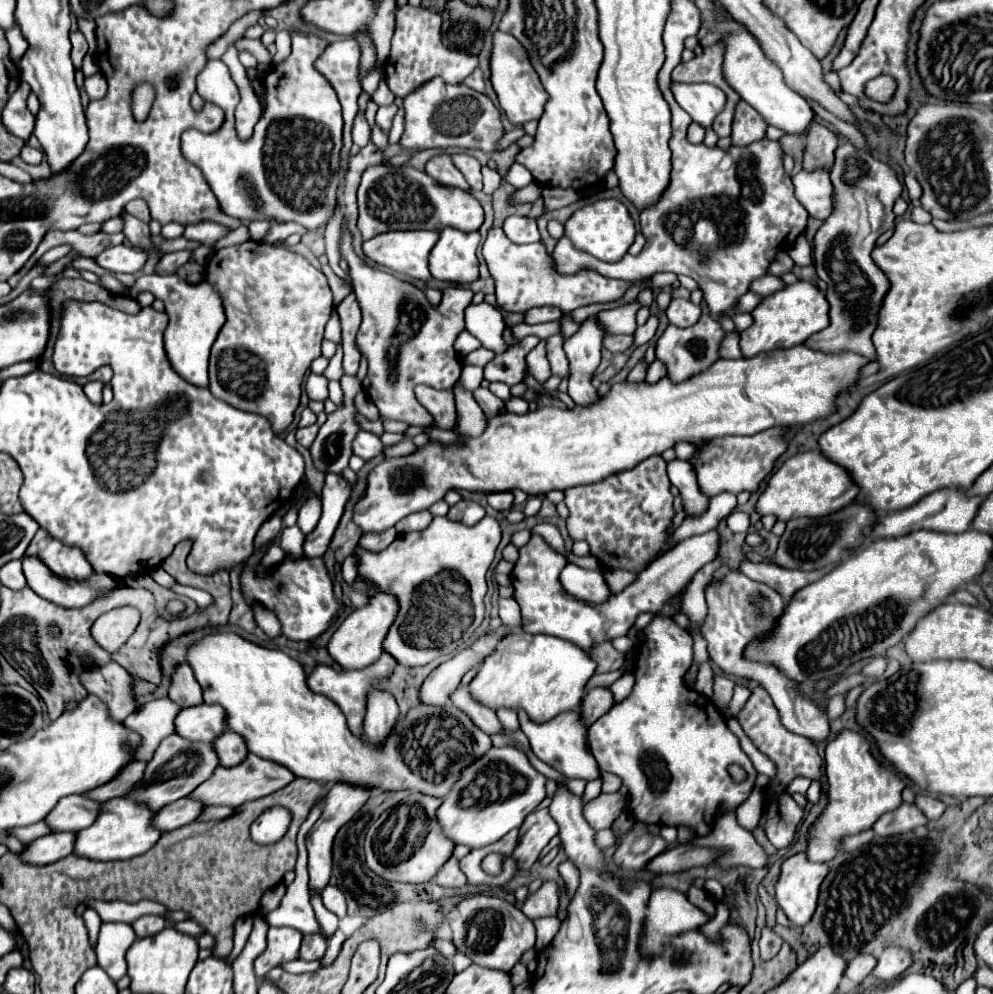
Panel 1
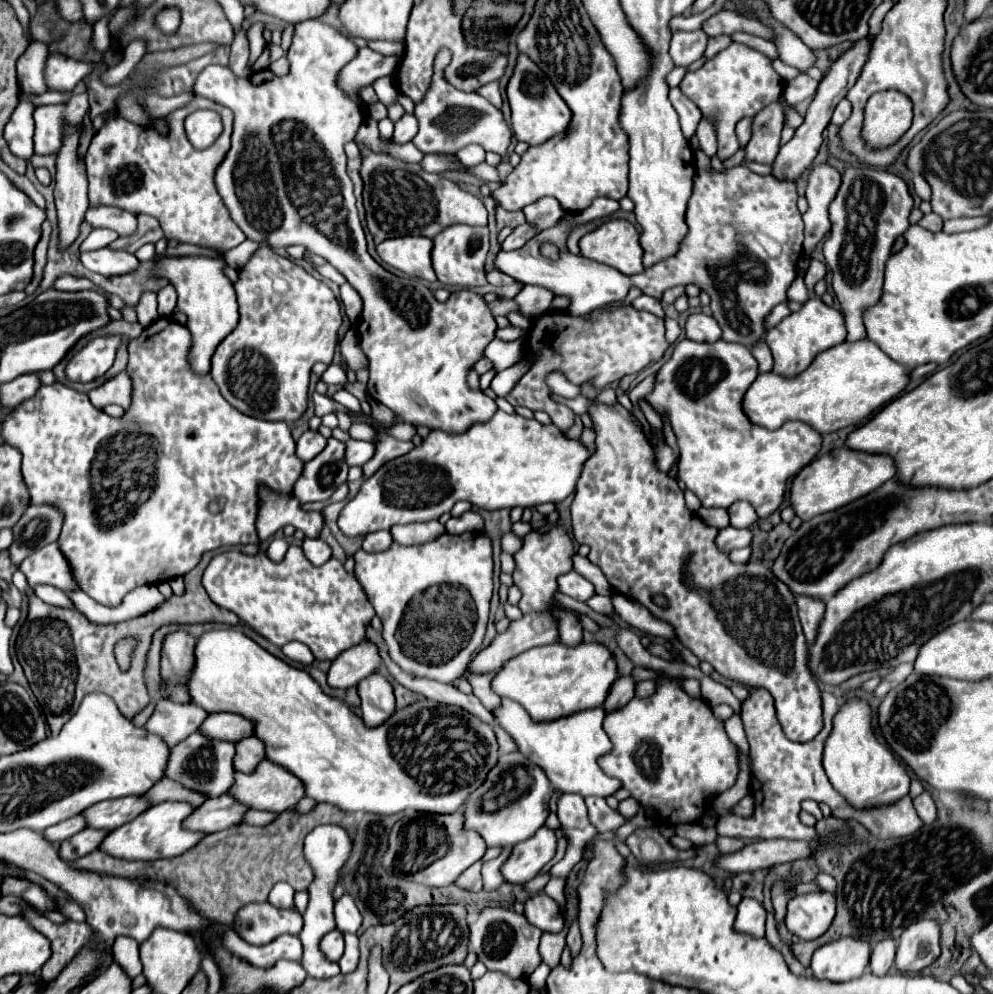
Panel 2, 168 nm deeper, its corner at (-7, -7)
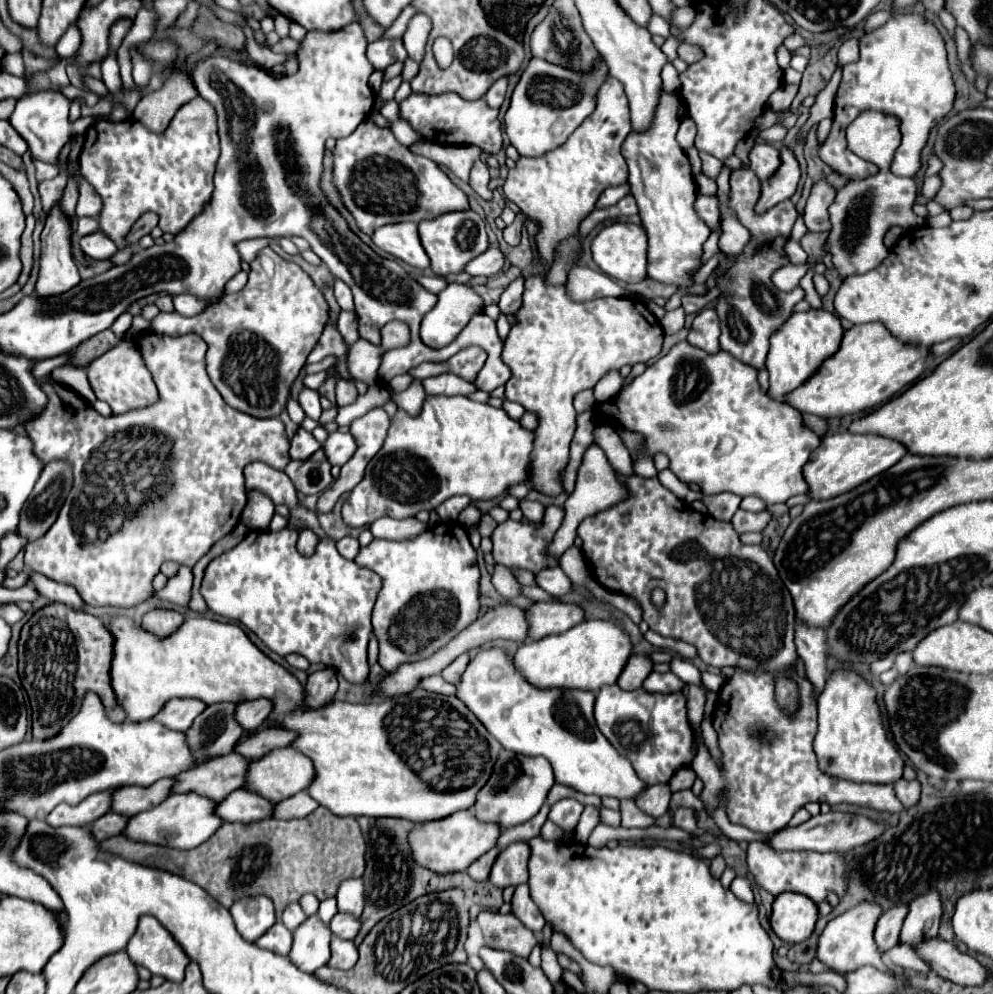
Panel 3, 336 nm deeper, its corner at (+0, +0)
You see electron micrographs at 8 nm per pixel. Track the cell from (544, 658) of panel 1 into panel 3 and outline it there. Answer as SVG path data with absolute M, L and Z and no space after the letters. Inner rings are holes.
M589 619L579 623L561 635L547 635L539 641L527 641L521 645L513 657L515 667L527 677L529 683L539 685L541 689L583 689L599 691L603 685L613 685L627 659L631 657L631 639L615 623L605 619Z

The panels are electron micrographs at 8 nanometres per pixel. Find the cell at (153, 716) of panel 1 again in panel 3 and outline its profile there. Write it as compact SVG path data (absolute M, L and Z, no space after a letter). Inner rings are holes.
M171 699L159 711L159 715L155 715L155 721L165 725L167 729L185 731L185 729L189 729L189 725L193 725L195 717L201 711L205 711L205 707L207 705L201 703L199 699Z

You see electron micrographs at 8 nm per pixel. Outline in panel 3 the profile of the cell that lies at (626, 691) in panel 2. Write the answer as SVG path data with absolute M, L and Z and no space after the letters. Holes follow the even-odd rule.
M631 655L627 661L617 685L621 689L639 689L645 681L645 677L653 671L653 661L647 655Z

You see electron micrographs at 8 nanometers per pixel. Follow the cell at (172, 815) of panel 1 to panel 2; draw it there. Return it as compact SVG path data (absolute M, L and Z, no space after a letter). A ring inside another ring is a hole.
M228 794L218 798L208 798L204 804L200 804L200 808L194 808L192 814L184 820L184 828L202 834L226 830L242 822L244 810L246 806L242 806Z

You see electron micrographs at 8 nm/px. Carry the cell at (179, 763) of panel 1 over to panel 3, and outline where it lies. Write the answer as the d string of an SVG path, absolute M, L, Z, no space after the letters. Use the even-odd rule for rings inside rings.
M237 703L209 705L185 733L197 763L205 763L233 751L233 745L243 735L243 729L235 719L235 707Z

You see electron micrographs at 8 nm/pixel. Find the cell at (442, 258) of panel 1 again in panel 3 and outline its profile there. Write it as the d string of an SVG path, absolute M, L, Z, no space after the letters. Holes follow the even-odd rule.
M453 211L453 213L443 213L441 217L421 221L419 225L419 237L423 243L425 253L431 259L431 271L439 277L445 277L449 273L461 273L463 267L487 251L489 241L487 241L487 231L485 231L485 221L473 211Z

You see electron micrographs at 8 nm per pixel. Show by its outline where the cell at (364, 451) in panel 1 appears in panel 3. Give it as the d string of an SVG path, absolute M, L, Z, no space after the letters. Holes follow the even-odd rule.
M335 431L325 439L325 443L321 443L321 449L325 451L325 457L331 465L345 465L351 459L351 455L355 453L357 445L355 445L351 433Z

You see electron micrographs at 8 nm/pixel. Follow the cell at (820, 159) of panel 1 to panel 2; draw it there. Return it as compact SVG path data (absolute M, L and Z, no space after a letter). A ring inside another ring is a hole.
M822 162L810 170L808 186L806 186L808 210L802 214L802 220L804 220L804 244L802 246L808 256L814 252L814 246L830 230L828 204L836 196L838 186L840 186L840 172L828 162Z

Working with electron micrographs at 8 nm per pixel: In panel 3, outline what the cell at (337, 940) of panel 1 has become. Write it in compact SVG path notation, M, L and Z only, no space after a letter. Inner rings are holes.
M313 915L295 931L289 959L301 971L315 971L315 969L327 965L327 961L331 957L329 939L331 939L331 931L319 921L317 915Z

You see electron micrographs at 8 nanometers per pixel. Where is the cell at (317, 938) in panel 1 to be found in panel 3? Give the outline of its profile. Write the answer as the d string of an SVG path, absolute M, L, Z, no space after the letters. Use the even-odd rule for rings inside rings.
M337 913L329 923L331 933L343 937L343 939L355 939L361 929L361 919L349 915L349 913Z

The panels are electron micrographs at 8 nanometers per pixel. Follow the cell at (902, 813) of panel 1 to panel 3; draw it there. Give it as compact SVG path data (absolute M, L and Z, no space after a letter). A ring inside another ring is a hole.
M735 669L733 677L721 687L713 713L721 761L717 765L703 743L691 763L693 771L703 781L699 799L703 801L707 813L711 815L719 807L723 795L727 803L725 811L731 823L743 825L757 833L773 833L783 829L795 811L811 801L825 801L829 805L851 803L887 813L903 811L903 805L893 793L893 785L853 783L839 777L829 777L817 769L817 755L813 753L813 737L817 733L817 701L813 699L813 687L805 677L797 675L797 671L791 671L791 677L799 687L799 709L795 713L783 711L777 703L773 673Z

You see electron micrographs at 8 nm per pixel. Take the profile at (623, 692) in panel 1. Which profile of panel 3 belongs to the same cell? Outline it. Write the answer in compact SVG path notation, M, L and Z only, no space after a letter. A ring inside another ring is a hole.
M651 673L645 679L643 689L649 693L675 693L675 691L681 691L683 685L685 683L673 673Z

